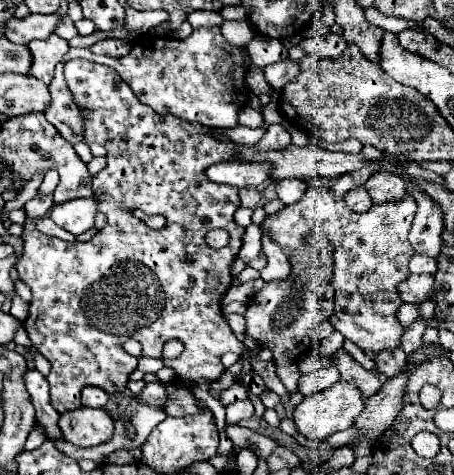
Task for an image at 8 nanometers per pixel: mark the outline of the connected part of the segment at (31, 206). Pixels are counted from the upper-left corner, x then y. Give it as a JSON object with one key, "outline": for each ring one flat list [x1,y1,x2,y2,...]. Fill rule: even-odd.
{"outline":[[48,193,48,195,36,195,32,201,28,201,26,205,24,205,24,211,26,211,26,215,30,217,30,219,40,219,40,217,44,217,46,213,48,213,48,209,54,205,54,199,52,199,52,193]]}

